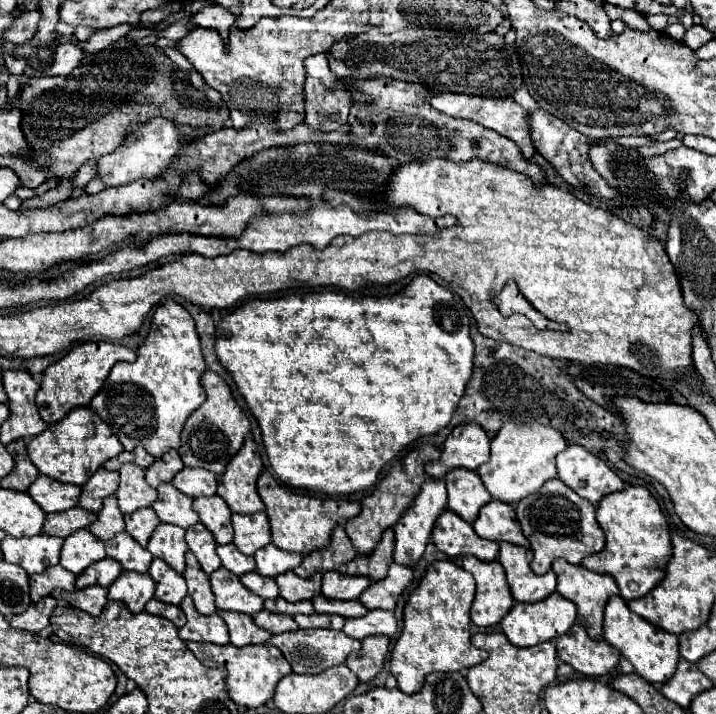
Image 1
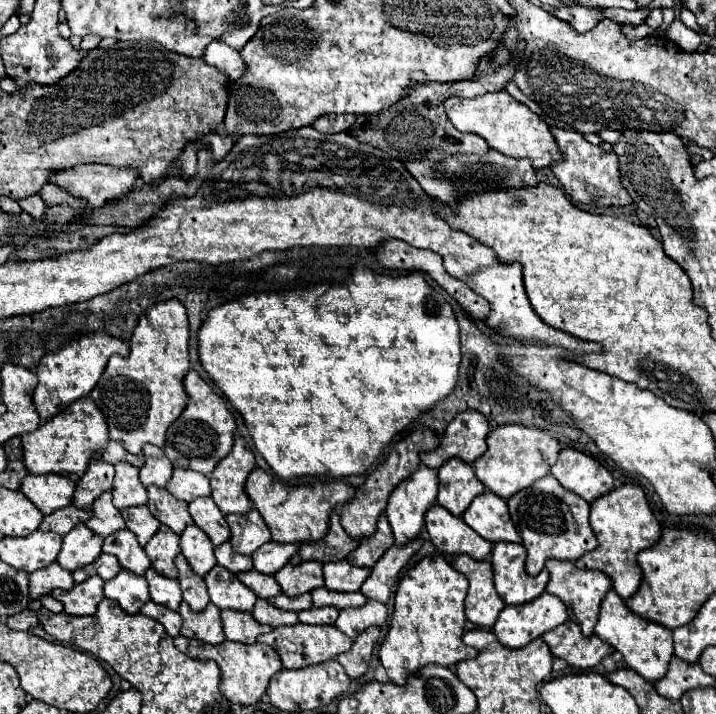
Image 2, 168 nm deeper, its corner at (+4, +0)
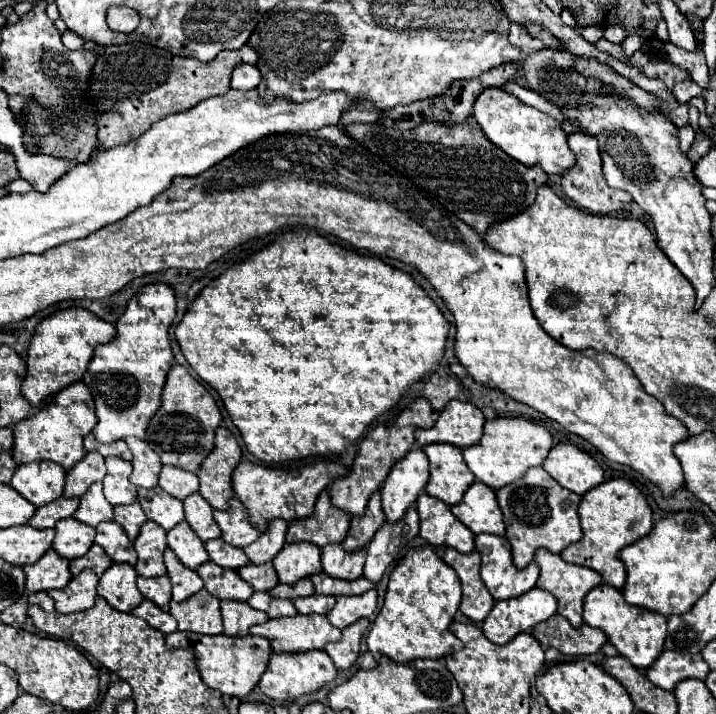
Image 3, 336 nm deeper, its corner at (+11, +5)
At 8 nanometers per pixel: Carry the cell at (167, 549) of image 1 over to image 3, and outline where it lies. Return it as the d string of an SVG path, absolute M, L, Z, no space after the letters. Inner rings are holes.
M148 520L138 538L134 540L134 548L138 552L138 564L136 564L136 572L144 578L152 578L152 576L164 576L166 574L166 566L164 566L164 550L166 550L168 542L166 542L166 530Z

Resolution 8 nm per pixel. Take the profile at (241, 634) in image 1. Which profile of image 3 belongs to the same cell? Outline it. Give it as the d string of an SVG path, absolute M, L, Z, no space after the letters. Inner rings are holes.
M222 600L220 602L222 618L224 618L224 634L226 636L248 636L248 628L254 624L262 624L268 620L268 614L256 612L248 606L248 602Z

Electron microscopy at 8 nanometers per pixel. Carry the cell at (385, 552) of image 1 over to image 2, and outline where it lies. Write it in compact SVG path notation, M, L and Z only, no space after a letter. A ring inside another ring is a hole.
M383 513L377 521L375 533L361 539L359 547L355 551L351 551L347 561L351 565L357 565L357 567L373 567L379 561L379 557L387 551L387 547L391 547L393 543L395 543L395 539L393 539L387 515Z

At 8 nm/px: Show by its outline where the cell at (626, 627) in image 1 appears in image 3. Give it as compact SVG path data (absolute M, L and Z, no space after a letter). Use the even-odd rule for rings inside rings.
M600 584L588 592L588 596L584 598L584 622L588 626L602 630L608 636L608 640L616 646L616 650L640 670L646 670L648 666L652 666L652 662L656 662L656 658L664 650L666 618L662 614L638 608L638 606L630 606L624 600L622 592L616 590L614 586Z

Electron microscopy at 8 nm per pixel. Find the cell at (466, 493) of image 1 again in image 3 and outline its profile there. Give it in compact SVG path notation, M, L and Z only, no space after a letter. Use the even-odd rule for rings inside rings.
M426 446L424 452L430 460L426 492L448 506L462 502L466 490L476 480L462 458L462 450L456 450L456 446Z

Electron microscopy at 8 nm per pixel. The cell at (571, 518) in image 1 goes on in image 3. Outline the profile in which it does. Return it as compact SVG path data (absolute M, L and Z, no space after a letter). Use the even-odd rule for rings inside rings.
M532 468L524 478L520 478L520 482L504 486L498 492L498 504L504 514L506 538L512 544L512 560L520 570L532 562L538 548L560 554L564 548L582 538L578 516L580 496L556 484L544 468Z

